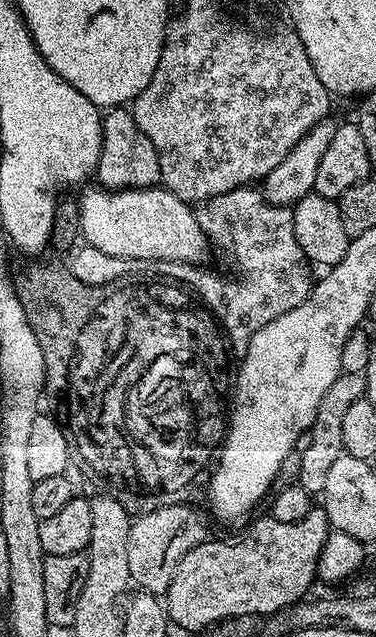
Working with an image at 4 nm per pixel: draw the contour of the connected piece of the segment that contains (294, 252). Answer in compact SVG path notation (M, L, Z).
M239 186L203 203L196 219L209 243L232 257L236 265L233 278L227 278L216 270L207 270L209 267L204 264L110 256L102 252L102 248L87 244L77 245L71 251L72 259L68 258L66 263L74 277L83 279L86 285L110 284L119 278L139 278L142 275L181 284L208 307L222 327L227 341L237 348L247 346L258 328L270 324L270 320L298 308L298 304L308 300L308 293L314 285L313 267L302 248L298 248L289 207L274 205L252 186Z

